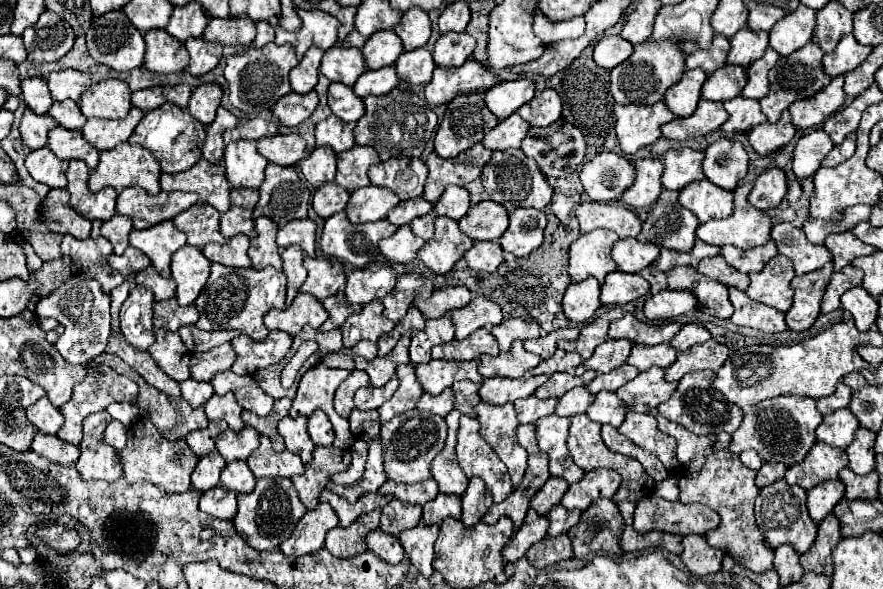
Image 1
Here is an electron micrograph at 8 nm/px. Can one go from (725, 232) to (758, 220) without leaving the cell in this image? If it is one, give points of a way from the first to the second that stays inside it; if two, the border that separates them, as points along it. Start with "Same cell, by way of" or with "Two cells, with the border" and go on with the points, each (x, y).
Same cell, by way of (741, 228)

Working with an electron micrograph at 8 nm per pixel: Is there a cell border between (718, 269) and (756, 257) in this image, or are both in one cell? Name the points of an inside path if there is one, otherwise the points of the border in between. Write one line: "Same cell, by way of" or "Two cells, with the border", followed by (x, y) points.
Two cells, with the border (721, 254), (730, 267), (735, 267), (738, 271), (748, 274)

